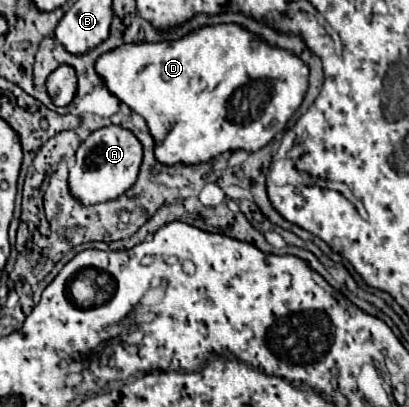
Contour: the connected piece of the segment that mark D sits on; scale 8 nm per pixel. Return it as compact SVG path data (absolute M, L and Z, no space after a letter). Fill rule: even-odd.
M236 23L200 27L176 41L124 43L102 53L96 61L96 71L122 103L146 119L156 139L154 153L158 161L166 165L178 161L186 161L186 165L208 161L224 151L262 149L286 127L308 91L308 65L302 57L294 51L264 43Z

